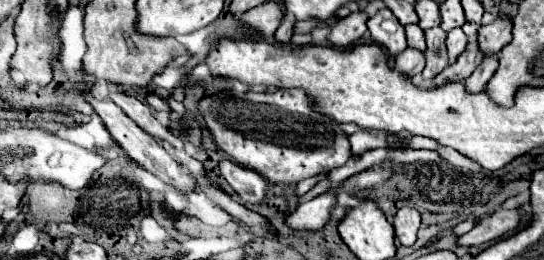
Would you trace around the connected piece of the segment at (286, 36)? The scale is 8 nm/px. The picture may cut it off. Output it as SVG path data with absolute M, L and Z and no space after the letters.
M284 18L284 20L280 22L274 38L276 38L276 42L280 42L280 44L288 44L288 42L290 42L290 36L292 36L292 20L290 20L290 18Z

